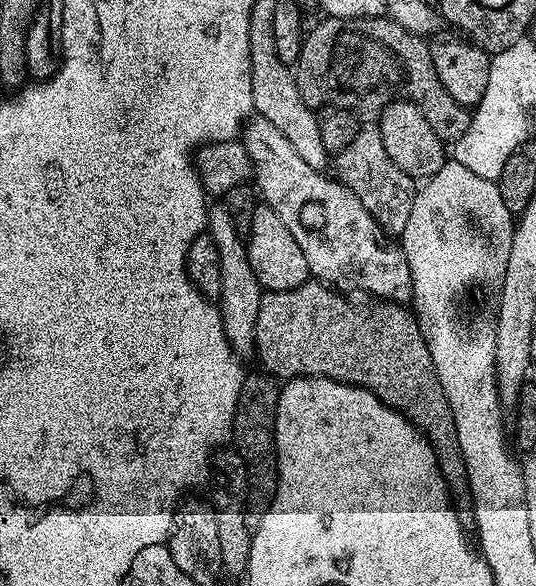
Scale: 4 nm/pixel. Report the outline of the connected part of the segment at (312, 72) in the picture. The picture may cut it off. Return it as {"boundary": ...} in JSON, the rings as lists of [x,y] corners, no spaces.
{"boundary":[[[322,18],[322,23],[312,24],[311,30],[303,41],[303,49],[295,64],[295,74],[299,85],[299,94],[303,101],[314,109],[322,107],[342,107],[352,111],[358,120],[376,120],[381,112],[394,101],[413,103],[427,117],[431,129],[443,141],[454,141],[466,133],[471,118],[470,108],[459,105],[443,89],[443,81],[435,73],[431,61],[430,44],[422,36],[412,35],[398,23],[389,19],[334,19]]]}

